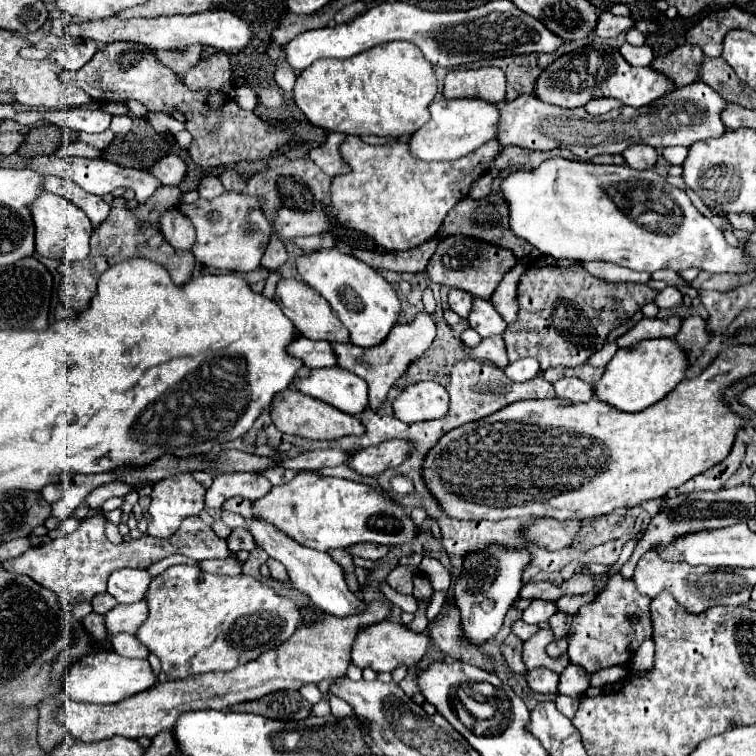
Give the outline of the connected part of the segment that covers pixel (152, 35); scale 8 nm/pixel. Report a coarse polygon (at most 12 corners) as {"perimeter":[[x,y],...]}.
{"perimeter":[[227,9],[73,23],[69,37],[151,49],[241,51],[251,25]]}

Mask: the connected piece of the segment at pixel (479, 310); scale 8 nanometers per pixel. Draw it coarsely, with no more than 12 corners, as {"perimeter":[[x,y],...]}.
{"perimeter":[[473,299],[471,327],[481,337],[505,331],[505,321],[491,301]]}

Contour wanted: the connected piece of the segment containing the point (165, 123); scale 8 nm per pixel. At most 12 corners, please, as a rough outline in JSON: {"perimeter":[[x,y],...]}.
{"perimeter":[[167,113],[143,117],[157,131],[181,131],[183,123]]}

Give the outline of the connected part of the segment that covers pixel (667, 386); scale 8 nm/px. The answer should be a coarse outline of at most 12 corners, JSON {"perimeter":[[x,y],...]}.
{"perimeter":[[675,339],[615,353],[601,401],[637,413],[669,395],[691,363]]}

